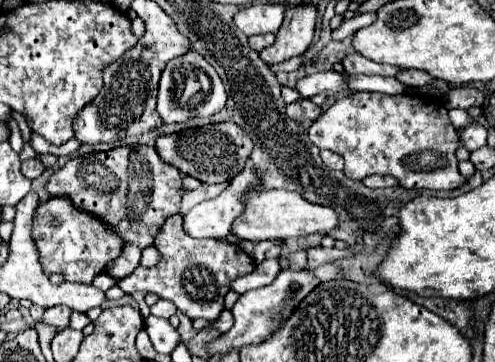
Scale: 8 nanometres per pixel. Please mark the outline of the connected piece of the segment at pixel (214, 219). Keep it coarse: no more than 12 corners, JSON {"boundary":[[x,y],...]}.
{"boundary":[[252,169],[242,171],[216,199],[184,215],[194,239],[230,235],[246,193],[258,189]]}

